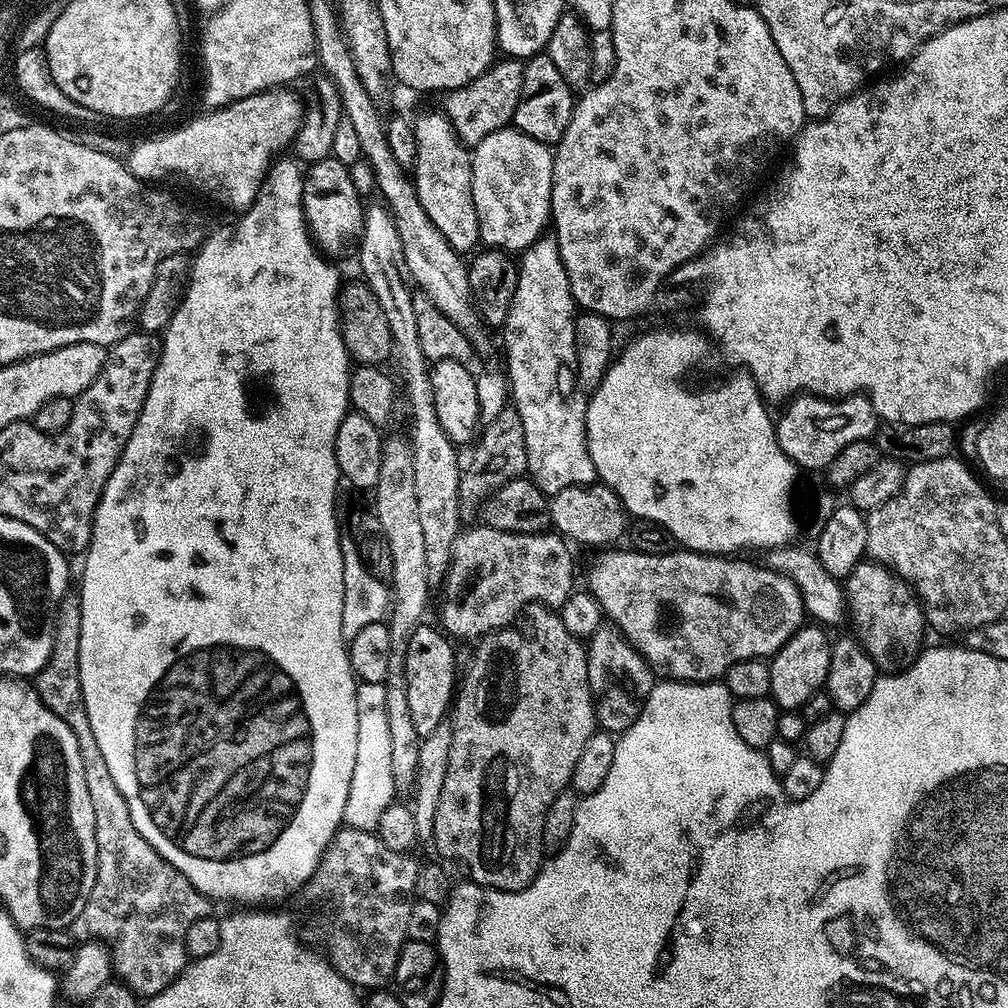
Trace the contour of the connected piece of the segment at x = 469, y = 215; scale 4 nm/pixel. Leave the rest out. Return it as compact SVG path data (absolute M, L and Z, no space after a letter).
M436 110L426 113L425 116L415 117L414 127L416 129L414 183L418 202L422 202L422 210L430 214L430 222L434 222L438 230L442 230L442 238L450 242L455 252L471 253L480 244L480 231L478 214L474 210L472 158L469 149L456 135L443 111Z

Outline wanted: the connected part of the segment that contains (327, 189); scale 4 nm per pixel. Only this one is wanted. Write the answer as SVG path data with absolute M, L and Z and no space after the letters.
M329 158L319 160L307 169L304 178L304 219L317 249L325 257L340 256L357 247L364 230L365 211L358 190L354 190L354 182L350 182L347 164Z

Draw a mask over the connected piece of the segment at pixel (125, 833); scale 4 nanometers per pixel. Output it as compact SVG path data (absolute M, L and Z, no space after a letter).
M69 594L60 601L60 607L56 613L56 626L52 634L52 649L50 650L50 658L42 670L36 673L34 677L34 687L40 695L41 702L48 707L51 712L58 714L58 718L62 718L62 722L66 722L66 726L70 726L70 730L74 730L74 738L78 738L78 754L82 754L82 775L86 777L86 787L90 793L90 802L94 806L94 838L98 846L98 858L96 859L96 877L94 878L94 890L90 890L90 898L86 898L86 906L82 906L82 914L78 914L78 918L74 918L70 935L73 941L76 942L99 942L106 946L107 952L112 962L112 971L115 979L119 983L124 984L129 990L135 992L137 997L147 998L156 996L162 990L166 990L166 986L170 986L176 981L181 972L188 967L190 957L186 950L186 930L190 930L190 926L194 926L194 922L198 922L198 918L206 918L213 915L213 901L209 897L204 896L198 891L185 876L178 870L174 870L174 866L170 866L170 862L166 862L162 858L162 854L158 854L158 850L154 850L154 846L150 846L150 842L146 842L146 838L142 838L142 834L138 834L138 830L134 830L134 822L130 818L130 806L126 806L126 798L122 798L122 790L118 790L118 785L114 782L114 777L110 775L110 770L106 766L106 758L102 758L102 749L98 747L98 738L94 738L94 730L90 730L90 718L84 709L84 695L82 694L82 682L80 681L80 635L82 634L82 610L80 609L79 595Z

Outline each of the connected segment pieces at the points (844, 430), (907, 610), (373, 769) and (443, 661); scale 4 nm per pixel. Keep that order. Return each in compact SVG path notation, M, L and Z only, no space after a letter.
M801 394L787 405L780 420L775 421L776 437L782 450L797 466L797 469L827 469L828 463L850 442L872 440L878 427L878 417L867 396L857 394L843 398L825 398Z
M862 562L843 581L844 607L847 619L852 619L851 635L870 654L870 658L876 663L881 673L891 674L902 672L915 662L925 647L924 632L926 633L926 621L924 619L923 607L914 595L911 587L906 581L897 576L891 568L875 562Z
M359 683L355 702L358 713L358 741L350 793L347 795L344 824L373 833L385 810L395 801L396 787L391 777L391 737L387 725L386 690L384 684Z
M425 626L416 627L406 651L406 698L410 702L410 714L414 730L424 737L449 715L454 693L458 688L456 656L452 653L453 641L443 631L435 632Z

